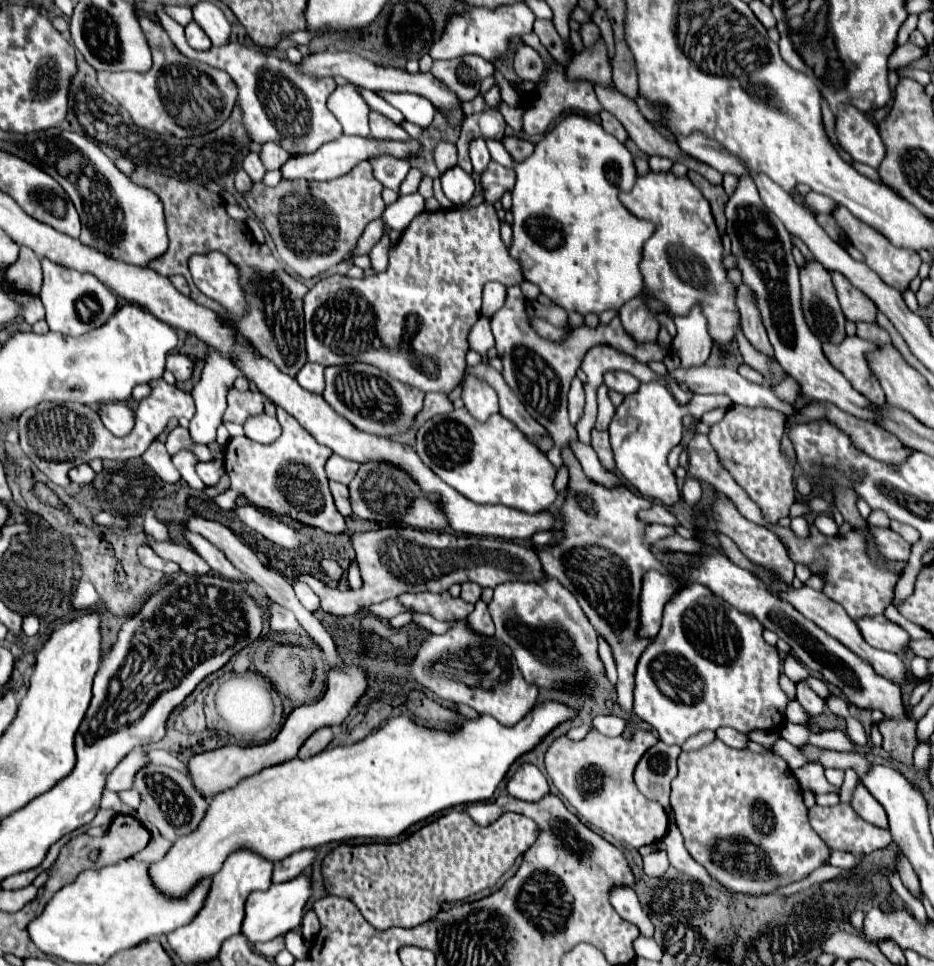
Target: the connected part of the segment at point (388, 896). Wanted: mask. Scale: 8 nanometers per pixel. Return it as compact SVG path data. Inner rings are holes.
M462 807L444 813L432 823L426 823L418 831L410 833L398 843L368 843L368 845L338 845L322 861L322 879L330 895L342 895L352 899L376 929L390 927L416 927L442 911L444 905L464 901L484 889L492 889L496 881L514 865L518 855L534 843L536 823L524 815L504 813L488 827L476 825Z

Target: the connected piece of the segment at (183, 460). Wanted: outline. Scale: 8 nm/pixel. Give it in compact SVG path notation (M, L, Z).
M180 451L172 457L172 463L174 467L180 471L180 475L184 477L184 481L192 487L192 489L198 489L198 491L204 491L206 485L200 481L200 477L196 475L194 471L194 465L196 465L196 457L190 453L190 451Z

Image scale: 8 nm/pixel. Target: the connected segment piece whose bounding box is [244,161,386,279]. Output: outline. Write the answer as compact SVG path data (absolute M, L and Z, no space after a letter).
M362 161L344 177L338 177L332 181L298 179L298 181L280 181L276 187L266 187L264 183L256 183L252 193L246 193L244 199L246 199L248 207L256 213L256 217L264 223L270 237L274 239L276 249L280 253L280 259L296 275L300 275L304 279L312 279L312 277L318 277L320 273L328 271L330 267L334 267L342 259L346 259L350 249L356 245L358 237L362 235L364 227L372 219L378 219L382 215L386 205L380 197L380 191L382 191L382 183L374 179L370 163Z

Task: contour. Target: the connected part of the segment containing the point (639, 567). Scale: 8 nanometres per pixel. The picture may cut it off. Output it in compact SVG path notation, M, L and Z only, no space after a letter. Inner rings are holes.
M564 449L562 459L570 467L570 489L560 513L566 537L544 549L544 571L574 593L598 635L612 647L618 669L618 705L632 711L634 671L642 651L654 641L654 637L640 637L638 633L642 577L650 569L664 575L668 573L668 569L652 557L650 547L644 543L648 523L638 517L638 513L650 509L652 503L634 495L628 487L606 489L604 485L590 481L570 449Z

